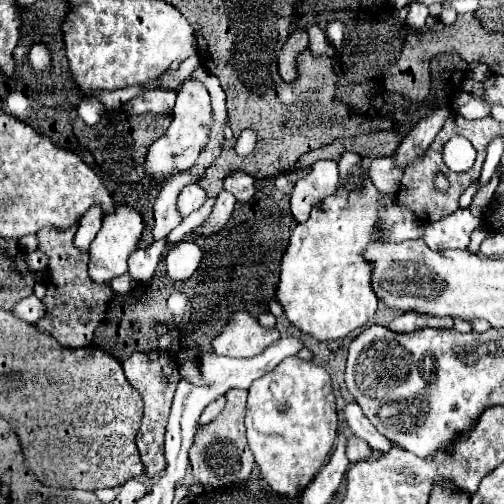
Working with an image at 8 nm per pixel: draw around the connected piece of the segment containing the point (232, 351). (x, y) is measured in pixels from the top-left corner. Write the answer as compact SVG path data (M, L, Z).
M234 312L222 334L212 342L214 352L228 358L252 358L280 340L278 330L264 330L250 314Z

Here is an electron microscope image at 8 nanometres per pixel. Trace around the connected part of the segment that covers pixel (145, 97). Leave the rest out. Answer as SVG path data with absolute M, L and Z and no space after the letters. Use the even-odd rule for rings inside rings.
M160 88L150 90L150 92L144 92L136 98L132 98L126 104L126 112L128 114L146 114L146 112L170 114L174 108L174 98L176 98L176 92L172 92L172 90L160 90Z

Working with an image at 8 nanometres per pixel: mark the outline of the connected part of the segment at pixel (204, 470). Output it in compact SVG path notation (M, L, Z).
M228 390L224 394L226 406L220 412L216 420L212 420L206 426L200 426L194 444L190 448L190 464L194 470L194 478L210 490L220 490L228 488L230 484L240 484L244 486L252 474L254 468L254 456L246 444L246 428L244 428L244 412L246 412L246 398L248 390Z

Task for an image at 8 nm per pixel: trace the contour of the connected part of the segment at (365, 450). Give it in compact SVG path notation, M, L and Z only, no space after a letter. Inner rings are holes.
M348 436L348 446L346 446L346 456L350 462L360 462L366 460L372 454L372 448L368 448L368 444L356 436Z

